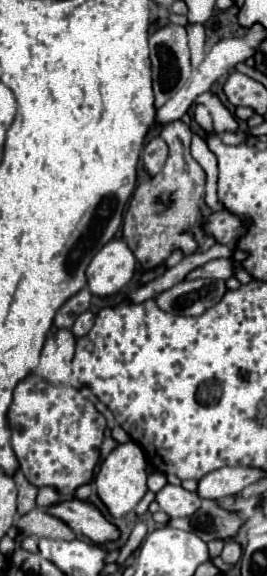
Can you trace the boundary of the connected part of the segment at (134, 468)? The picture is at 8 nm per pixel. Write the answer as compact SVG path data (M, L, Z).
M128 441L124 445L118 445L104 459L104 463L100 465L100 471L96 475L96 491L98 491L98 497L102 499L102 503L108 507L112 517L124 517L138 505L138 501L148 491L148 487L146 487L146 459L144 459L144 451L138 443Z

